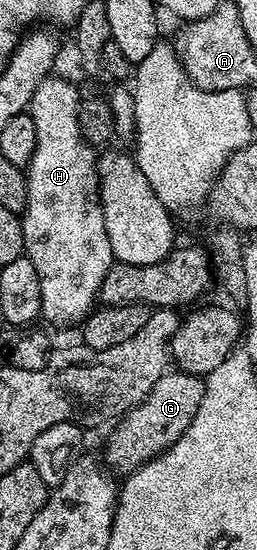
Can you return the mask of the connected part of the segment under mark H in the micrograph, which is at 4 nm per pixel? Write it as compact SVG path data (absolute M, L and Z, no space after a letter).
M50 75L34 91L30 112L36 128L36 146L26 166L28 206L24 209L24 252L38 270L42 283L43 320L52 325L79 326L97 304L102 279L114 264L110 239L106 235L106 219L100 202L100 170L98 153L82 135L78 115L82 93L68 81Z

